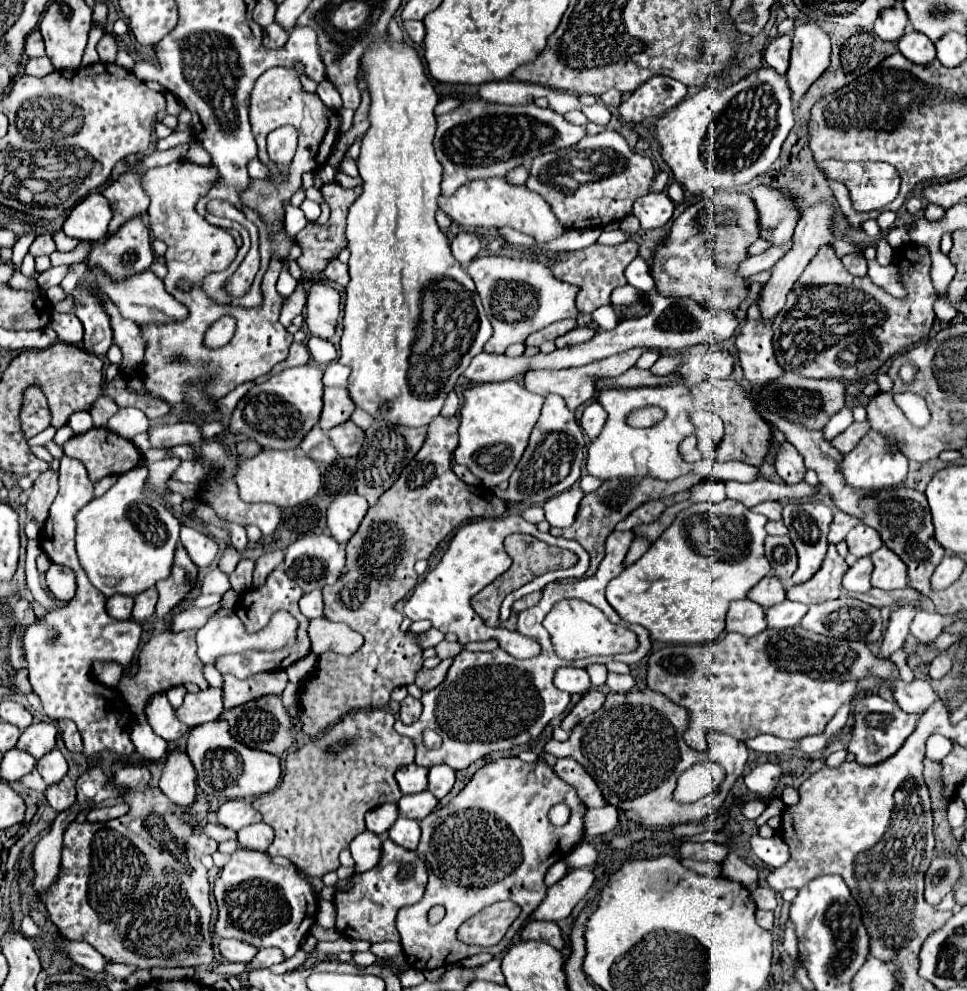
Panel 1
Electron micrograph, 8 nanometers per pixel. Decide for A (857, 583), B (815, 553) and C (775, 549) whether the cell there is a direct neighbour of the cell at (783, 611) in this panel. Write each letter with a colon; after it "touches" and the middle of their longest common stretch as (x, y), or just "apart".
A: apart
B: apart
C: apart

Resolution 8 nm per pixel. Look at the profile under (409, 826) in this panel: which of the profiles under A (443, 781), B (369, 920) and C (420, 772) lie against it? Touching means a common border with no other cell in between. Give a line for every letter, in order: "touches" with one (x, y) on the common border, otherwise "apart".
A: apart
B: touches (401, 845)
C: apart

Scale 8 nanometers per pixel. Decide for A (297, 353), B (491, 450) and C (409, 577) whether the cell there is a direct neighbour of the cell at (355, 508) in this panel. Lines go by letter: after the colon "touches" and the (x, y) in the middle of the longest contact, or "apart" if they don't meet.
A: apart
B: apart
C: touches (358, 527)

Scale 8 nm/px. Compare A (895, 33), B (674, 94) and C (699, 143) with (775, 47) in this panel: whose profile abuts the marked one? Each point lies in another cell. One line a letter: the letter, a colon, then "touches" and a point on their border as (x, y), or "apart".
A: apart
B: apart
C: touches (774, 69)

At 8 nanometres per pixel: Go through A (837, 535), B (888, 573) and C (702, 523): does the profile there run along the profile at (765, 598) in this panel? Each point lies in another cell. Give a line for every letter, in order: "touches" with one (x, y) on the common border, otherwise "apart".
A: apart
B: apart
C: touches (757, 582)

